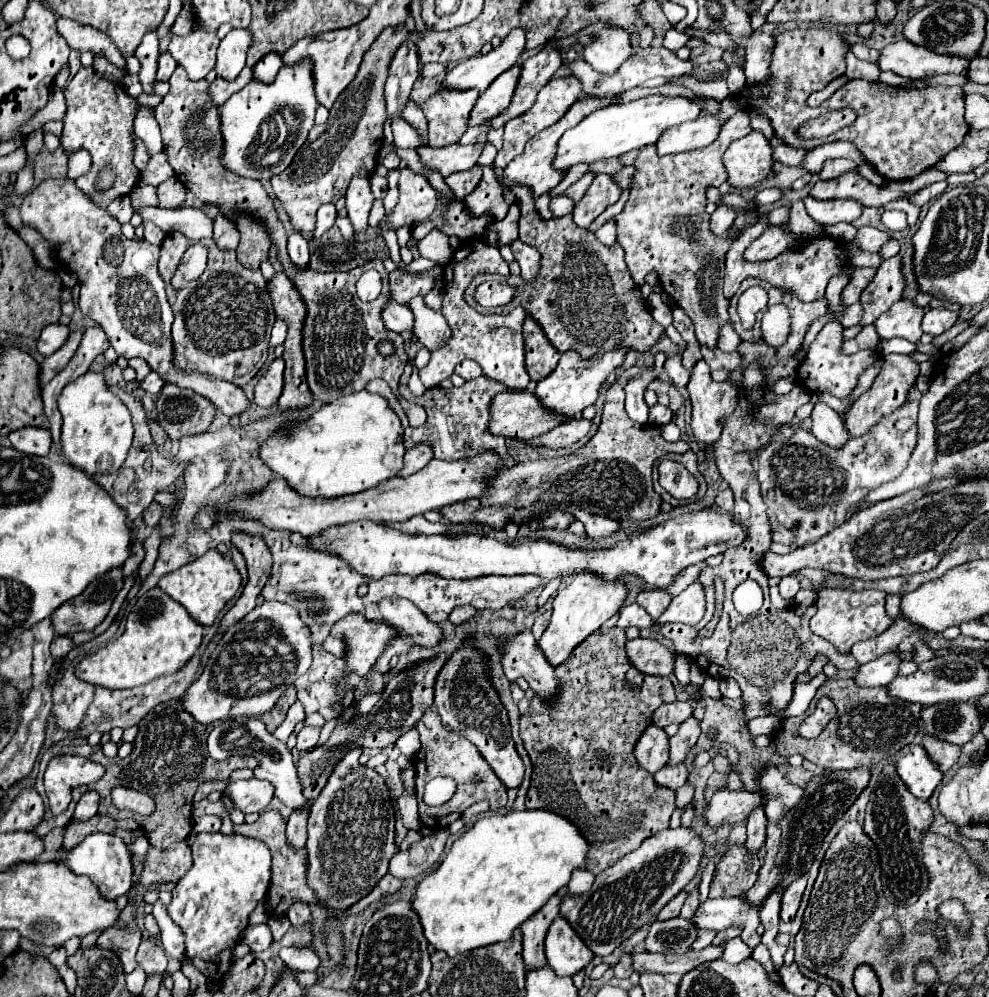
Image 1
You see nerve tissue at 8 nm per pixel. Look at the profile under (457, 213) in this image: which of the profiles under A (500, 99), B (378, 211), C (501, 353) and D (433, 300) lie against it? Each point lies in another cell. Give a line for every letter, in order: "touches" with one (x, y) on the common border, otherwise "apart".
A: apart
B: apart
C: touches (472, 236)
D: apart

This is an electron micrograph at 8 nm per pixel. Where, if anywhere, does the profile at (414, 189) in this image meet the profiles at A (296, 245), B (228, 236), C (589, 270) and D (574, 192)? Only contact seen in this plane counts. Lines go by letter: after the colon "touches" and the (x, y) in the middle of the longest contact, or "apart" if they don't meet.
A: apart
B: apart
C: apart
D: apart

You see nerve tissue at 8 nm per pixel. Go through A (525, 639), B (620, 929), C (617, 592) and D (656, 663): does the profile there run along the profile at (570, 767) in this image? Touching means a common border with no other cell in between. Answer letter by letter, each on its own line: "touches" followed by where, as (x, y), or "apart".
A: touches (553, 694)
B: touches (630, 851)
C: touches (574, 648)
D: touches (635, 667)

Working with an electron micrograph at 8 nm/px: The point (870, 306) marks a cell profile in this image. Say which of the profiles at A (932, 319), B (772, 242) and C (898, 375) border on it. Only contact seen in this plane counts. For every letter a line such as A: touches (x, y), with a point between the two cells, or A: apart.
A: apart
B: apart
C: apart

